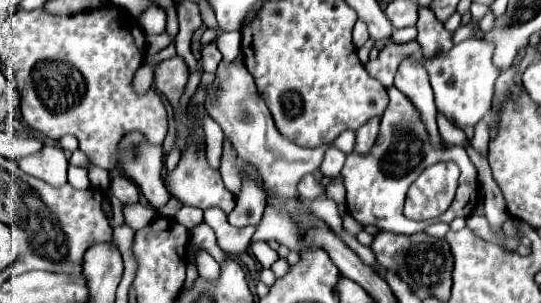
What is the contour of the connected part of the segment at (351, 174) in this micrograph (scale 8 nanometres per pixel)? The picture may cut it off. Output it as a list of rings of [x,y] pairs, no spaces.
[[[388,88],[388,108],[380,122],[380,134],[376,138],[376,144],[368,156],[360,154],[348,154],[346,164],[342,168],[342,178],[346,186],[346,208],[348,214],[358,220],[362,226],[374,224],[378,230],[388,230],[394,234],[414,234],[422,232],[430,222],[414,222],[408,220],[402,214],[404,198],[408,186],[420,176],[420,172],[436,162],[456,162],[460,168],[460,186],[456,192],[456,198],[452,202],[452,208],[442,214],[440,222],[452,222],[456,216],[470,216],[478,204],[478,178],[476,168],[468,158],[464,144],[432,144],[428,130],[420,118],[420,112],[412,102],[396,88]]]

